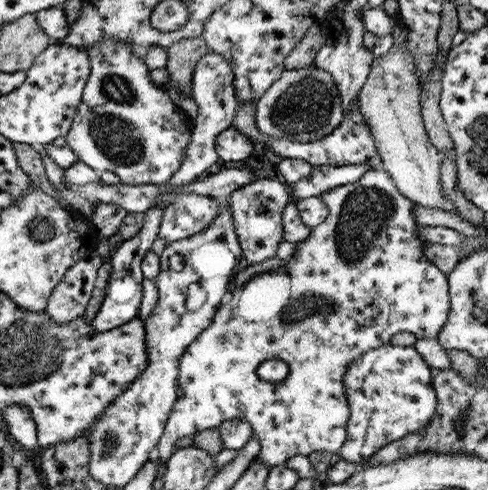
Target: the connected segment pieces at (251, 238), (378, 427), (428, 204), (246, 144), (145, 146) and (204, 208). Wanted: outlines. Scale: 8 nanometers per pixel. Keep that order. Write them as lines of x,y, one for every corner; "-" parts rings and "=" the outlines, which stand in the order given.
269,177
251,181
227,196
225,201
231,211
234,233
247,266
275,257
277,246
282,241
281,234
285,231
281,224
282,210
290,200
288,185
=
383,344
369,348
357,356
343,374
343,393
349,405
345,442
339,448
339,458
362,467
379,448
414,433
431,421
435,409
435,392
431,384
434,371
415,348
405,345
=
396,22
393,26
394,40
390,50
382,56
373,57
368,77
359,88
358,99
361,115
365,118
377,155
381,157
380,169
393,181
397,192
415,205
425,208
439,208
443,212
456,214
453,204
454,192
445,199
445,193
439,183
440,152
429,142
426,130
420,118
419,74
415,72
412,57
404,50
406,30
=
231,125
219,132
215,138
217,158
228,165
238,165
253,152
253,148
249,135
239,133
=
104,38
86,50
89,76
73,116
71,127
64,136
66,146
77,155
77,160
99,173
113,172
124,185
164,184
179,169
185,147
191,139
191,124
183,121
173,109
173,102
164,87
149,78
144,60
133,55
130,46
=
181,194
177,195
171,204
162,209
162,217
157,230
157,237
163,238
165,244
173,241
186,239
191,235
209,227
213,219
219,213
219,200
211,199
208,196

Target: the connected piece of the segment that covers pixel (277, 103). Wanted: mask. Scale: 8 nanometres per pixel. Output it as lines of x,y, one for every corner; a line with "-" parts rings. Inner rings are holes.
309,65
301,69
283,69
265,93
255,102
255,126
264,136
287,138
307,143
327,136
343,119
339,91
325,69

